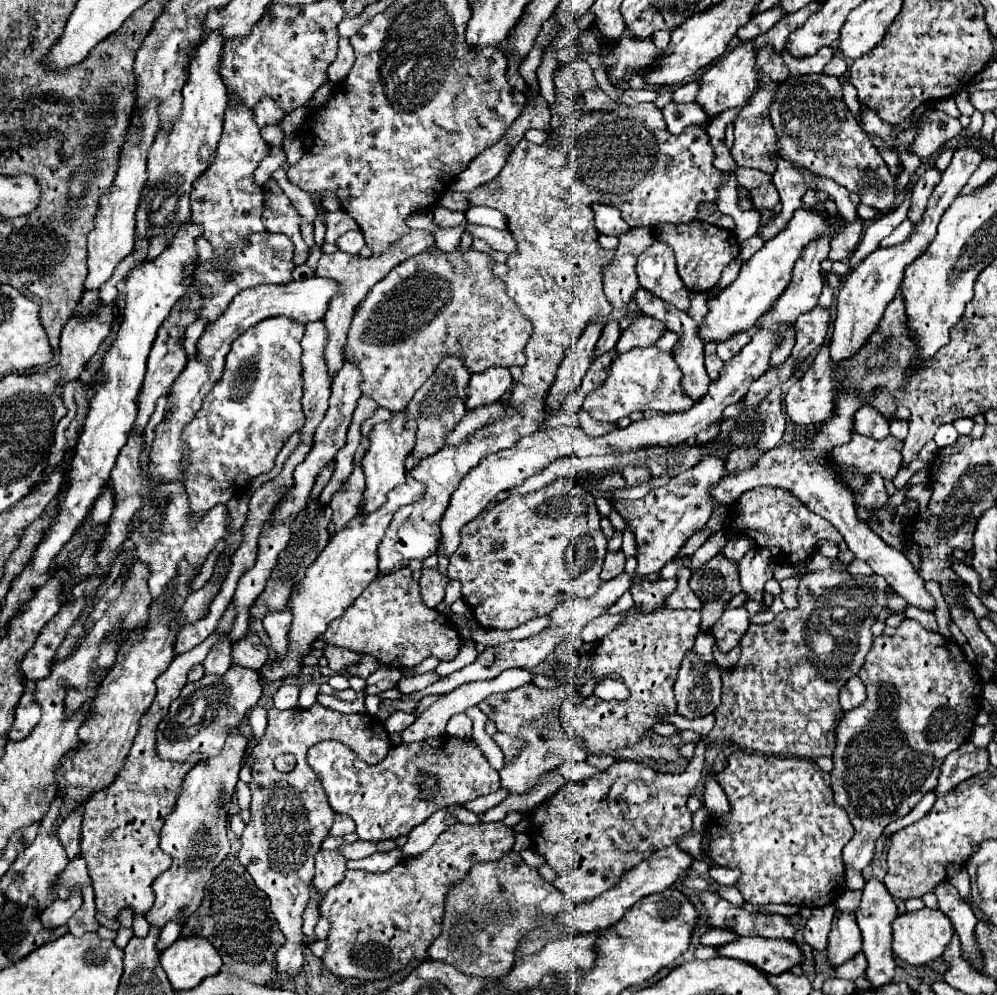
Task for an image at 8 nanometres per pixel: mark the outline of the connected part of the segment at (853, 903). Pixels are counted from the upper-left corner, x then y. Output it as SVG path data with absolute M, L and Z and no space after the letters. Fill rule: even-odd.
M847 890L835 900L835 906L839 910L857 910L859 900L861 900L861 890Z

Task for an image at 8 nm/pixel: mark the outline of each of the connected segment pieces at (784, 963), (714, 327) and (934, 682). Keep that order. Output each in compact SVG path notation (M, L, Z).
M741 938L717 948L719 956L755 966L763 974L781 974L803 960L795 942L785 939Z
M807 208L797 210L795 216L791 218L791 222L787 224L787 228L783 232L779 232L775 238L767 240L763 244L763 248L759 252L755 252L753 258L741 266L739 276L725 290L721 290L721 294L717 294L715 298L711 298L707 302L709 314L705 316L705 320L699 326L699 338L703 342L723 342L723 340L731 338L733 334L749 330L763 314L769 312L769 308L777 302L777 298L789 286L791 272L793 272L795 260L801 252L801 246L805 246L805 242L811 242L813 238L829 234L831 230L833 230L833 234L837 234L841 226L843 226L843 218L829 216L829 220L825 220L825 218L813 214L813 210L807 210Z
M905 618L893 636L879 636L859 670L859 678L867 686L867 700L845 712L837 726L837 748L833 752L831 788L835 802L843 806L855 828L855 836L843 848L843 862L849 868L863 870L871 864L875 840L883 834L883 814L909 814L913 806L937 786L941 764L947 754L969 740L975 716L981 710L981 676L965 658L961 646L925 630L917 620Z

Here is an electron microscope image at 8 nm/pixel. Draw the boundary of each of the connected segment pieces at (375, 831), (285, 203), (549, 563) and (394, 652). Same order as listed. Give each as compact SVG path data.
M429 738L417 744L399 744L383 762L371 766L341 742L319 742L309 748L309 766L321 778L335 812L349 814L357 824L357 836L367 842L407 836L433 812L451 804L465 804L501 788L499 774L489 766L471 738Z
M269 178L263 184L263 194L265 194L265 208L263 208L263 224L269 232L273 234L285 234L293 244L295 244L295 258L293 262L305 264L309 258L309 246L303 242L301 236L301 220L299 214L295 210L295 206L291 204L291 200L283 194L283 190L279 188L279 184Z
M557 478L555 482L551 482L549 486L545 486L543 490L537 490L537 492L531 492L531 494L509 494L507 500L501 500L497 502L491 510L485 510L485 514L481 512L481 516L473 522L469 522L465 528L463 528L463 534L461 534L461 546L457 548L457 552L449 558L449 578L451 580L459 580L461 582L461 592L463 592L463 600L467 602L467 606L471 608L473 612L473 618L479 626L483 628L497 628L497 630L513 630L521 624L525 624L527 620L531 618L539 618L539 616L547 616L553 606L557 606L561 600L565 598L571 598L571 596L577 596L577 598L589 598L597 592L597 586L601 584L601 580L597 578L597 574L601 572L601 566L603 566L603 560L605 560L605 548L607 548L607 540L601 532L601 526L599 526L599 512L595 508L595 498L585 492L575 480L571 478Z
M409 568L375 578L353 606L329 624L329 630L325 630L321 638L333 646L365 654L369 652L381 664L393 668L407 668L429 656L439 658L439 662L449 662L457 656L461 646L461 636L451 618L421 602L419 584L413 580Z

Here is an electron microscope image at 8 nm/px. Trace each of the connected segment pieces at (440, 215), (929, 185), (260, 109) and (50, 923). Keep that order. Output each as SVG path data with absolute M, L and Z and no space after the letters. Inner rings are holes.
M439 205L436 207L433 222L435 222L435 226L439 226L439 228L451 228L451 226L463 224L463 222L465 222L465 214L463 214L463 212L445 210L445 207Z
M929 168L919 180L917 184L913 186L913 192L911 192L911 206L909 206L909 212L907 212L907 218L911 222L919 222L921 220L921 214L925 212L925 202L929 200L929 194L933 192L933 186L937 186L941 178L941 172L937 168Z
M271 98L259 100L259 106L255 106L253 112L255 112L255 122L259 128L263 128L267 124L279 124L285 116L285 112L279 110L279 106Z
M71 890L71 898L69 900L55 900L49 908L45 908L45 912L41 914L41 922L47 930L65 926L67 920L79 910L81 906L81 896L79 890Z

